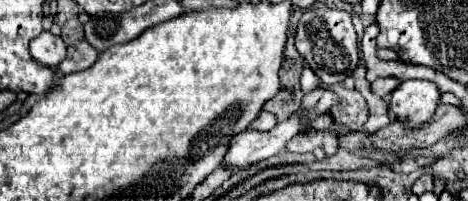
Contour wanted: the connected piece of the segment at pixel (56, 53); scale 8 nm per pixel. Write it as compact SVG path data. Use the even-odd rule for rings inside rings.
M41 32L35 40L31 40L31 56L35 56L41 66L59 66L65 60L65 52L65 42L59 36L53 36L51 32Z

